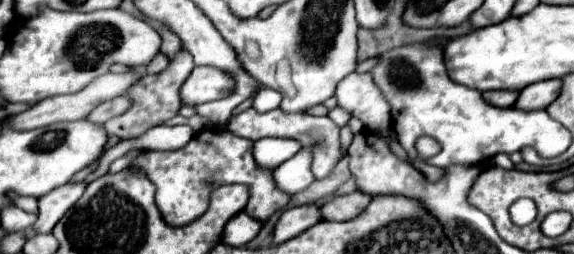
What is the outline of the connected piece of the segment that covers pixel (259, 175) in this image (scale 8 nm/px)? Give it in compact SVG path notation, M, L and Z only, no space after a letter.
M204 128L200 130L190 142L188 148L180 148L174 152L158 152L158 150L146 150L140 152L128 166L132 172L142 172L154 186L156 186L156 206L170 226L184 226L192 220L196 220L202 212L200 206L190 206L190 196L198 194L210 184L248 184L250 186L250 200L244 212L248 216L266 222L276 210L282 210L290 194L280 190L274 182L274 170L264 170L254 162L252 156L254 140L240 138L232 134L230 130L216 130L216 128Z

